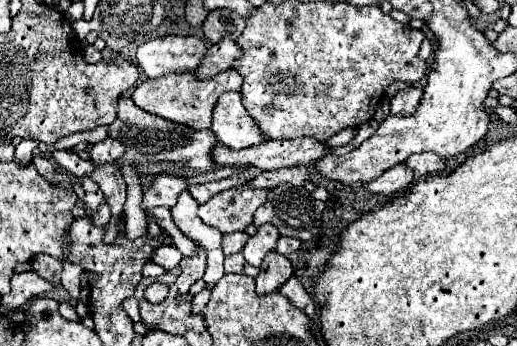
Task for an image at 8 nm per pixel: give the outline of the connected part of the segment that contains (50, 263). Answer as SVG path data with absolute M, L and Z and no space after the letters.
M36 255L32 261L26 261L26 263L18 263L16 267L16 273L20 271L34 271L38 273L42 279L50 281L50 283L60 283L60 273L62 273L62 263L50 255Z

